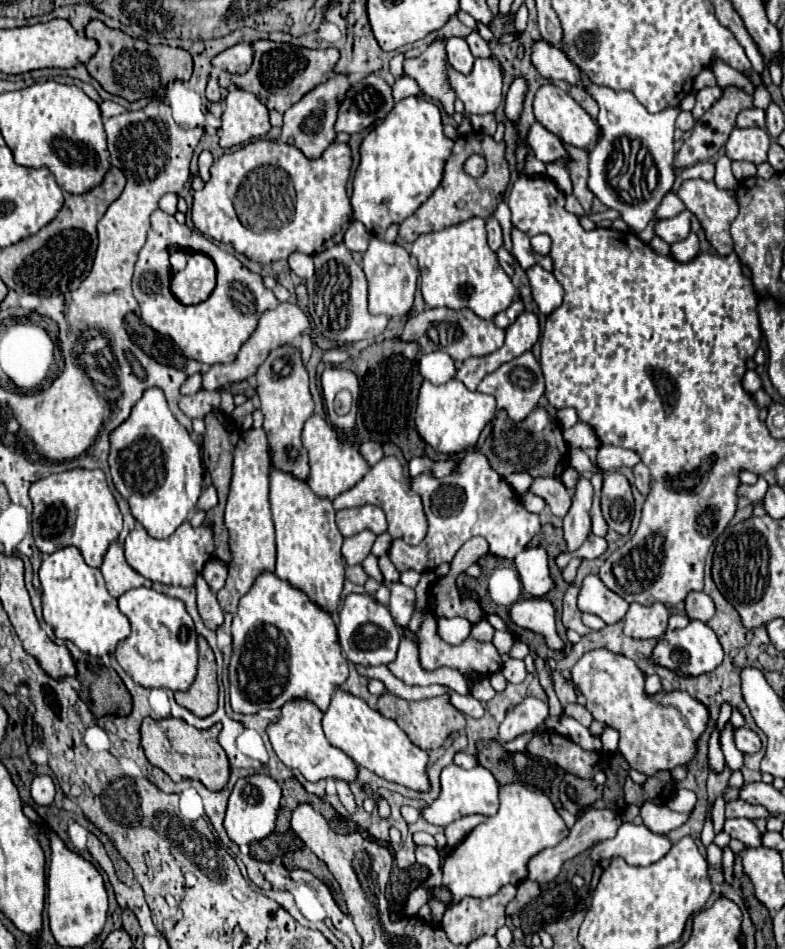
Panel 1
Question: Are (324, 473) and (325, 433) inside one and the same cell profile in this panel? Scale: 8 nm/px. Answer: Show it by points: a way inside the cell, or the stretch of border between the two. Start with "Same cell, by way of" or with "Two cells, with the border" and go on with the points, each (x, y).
Same cell, by way of (331, 452)

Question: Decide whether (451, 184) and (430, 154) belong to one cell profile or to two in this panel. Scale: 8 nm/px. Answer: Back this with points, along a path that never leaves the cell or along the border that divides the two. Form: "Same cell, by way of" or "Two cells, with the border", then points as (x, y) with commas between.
Two cells, with the border (398, 225), (405, 218), (414, 214), (417, 208), (435, 192), (437, 186), (441, 183), (445, 164), (451, 157), (454, 141)

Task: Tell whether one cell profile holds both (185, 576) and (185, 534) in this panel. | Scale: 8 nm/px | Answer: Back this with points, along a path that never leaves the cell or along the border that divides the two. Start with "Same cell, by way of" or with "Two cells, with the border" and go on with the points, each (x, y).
Same cell, by way of (186, 555)

